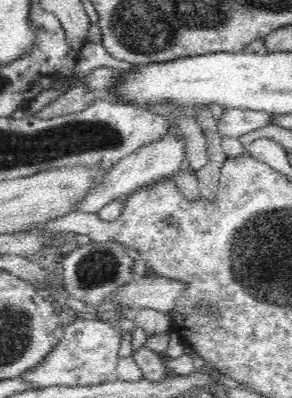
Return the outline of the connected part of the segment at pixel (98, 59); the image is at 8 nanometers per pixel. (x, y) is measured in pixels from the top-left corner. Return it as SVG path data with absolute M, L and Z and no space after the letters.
M86 42L82 46L82 50L79 52L78 62L76 62L76 68L71 77L84 76L88 74L94 68L100 68L101 66L107 66L108 68L114 68L118 71L131 71L135 65L126 61L118 60L101 44L96 42Z

